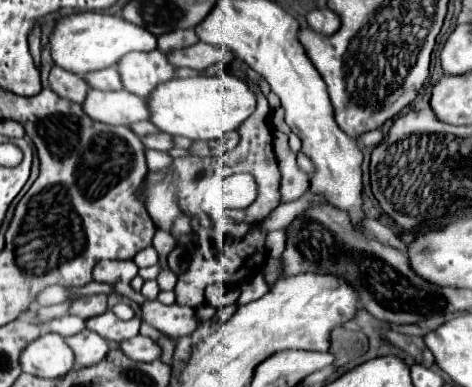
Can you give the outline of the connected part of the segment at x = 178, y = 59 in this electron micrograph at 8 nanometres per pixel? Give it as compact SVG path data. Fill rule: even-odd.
M198 42L196 46L190 46L186 50L174 50L168 54L168 58L178 68L188 66L188 68L196 68L196 70L206 70L218 62L230 64L234 60L234 56L228 50L214 46L214 44L206 44L206 42Z

